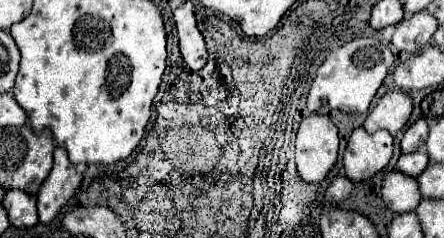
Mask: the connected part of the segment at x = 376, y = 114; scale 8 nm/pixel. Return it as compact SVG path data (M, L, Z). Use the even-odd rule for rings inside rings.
M390 91L370 111L370 115L364 121L364 129L368 133L386 129L390 135L396 135L408 123L410 113L412 113L410 95L404 91Z

